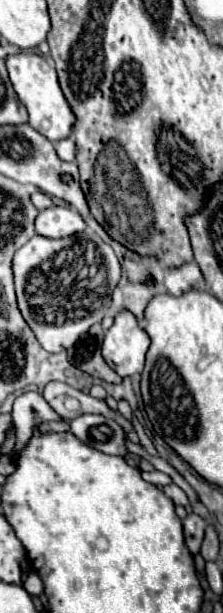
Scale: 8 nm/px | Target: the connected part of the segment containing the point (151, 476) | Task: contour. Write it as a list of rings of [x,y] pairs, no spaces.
[[[154,470],[152,472],[141,471],[142,478],[157,486],[165,486],[172,483],[172,479],[167,474]]]

